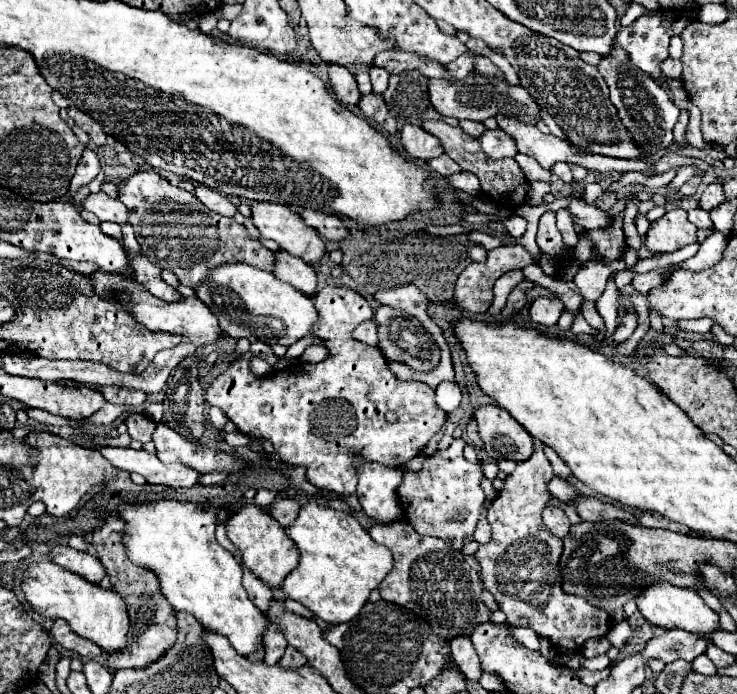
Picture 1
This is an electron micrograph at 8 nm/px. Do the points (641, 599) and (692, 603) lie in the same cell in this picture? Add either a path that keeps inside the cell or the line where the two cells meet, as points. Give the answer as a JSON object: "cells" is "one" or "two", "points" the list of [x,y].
{"cells":"one","points":[[666,601]]}

